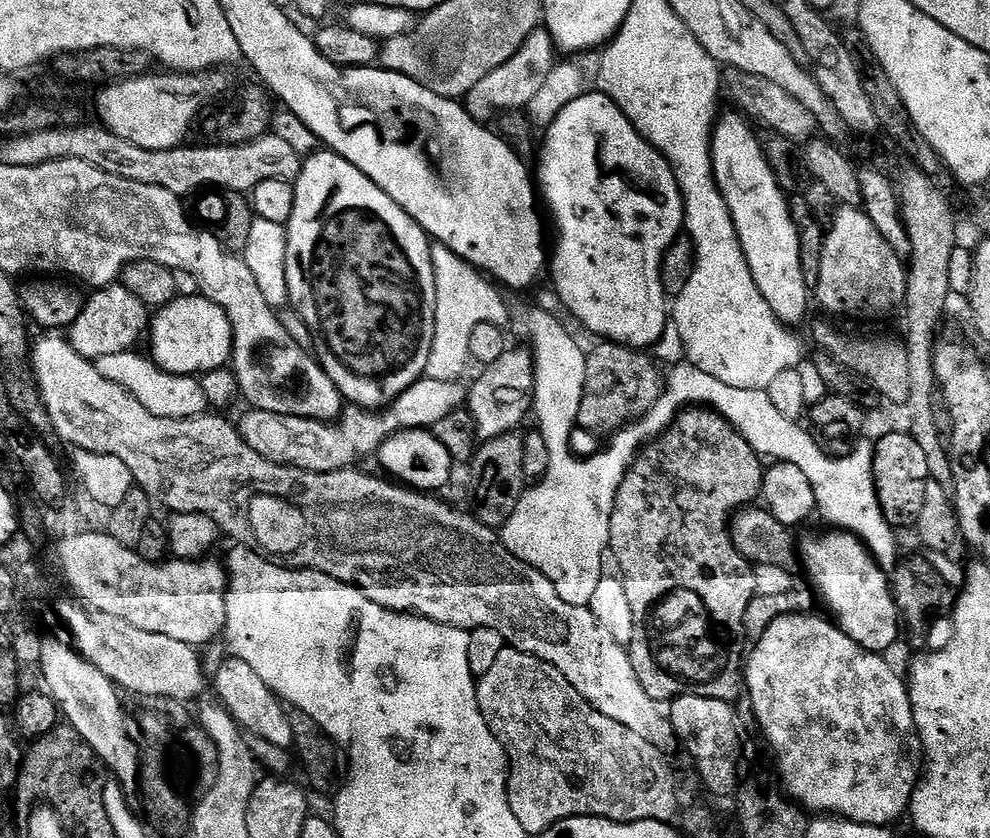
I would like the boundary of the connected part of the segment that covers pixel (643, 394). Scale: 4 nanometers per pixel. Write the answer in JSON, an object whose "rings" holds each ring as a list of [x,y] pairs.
{"rings":[[[611,342],[597,344],[600,345],[588,352],[586,386],[576,423],[588,432],[615,434],[621,428],[641,420],[650,406],[658,402],[662,391],[662,372],[660,376],[647,351],[626,348],[623,344]]]}

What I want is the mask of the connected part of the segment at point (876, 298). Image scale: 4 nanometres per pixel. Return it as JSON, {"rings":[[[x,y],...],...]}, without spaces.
{"rings":[[[840,206],[837,207],[834,215],[831,217],[832,229],[827,229],[824,237],[824,253],[820,255],[820,277],[814,286],[814,300],[825,308],[827,315],[832,318],[836,316],[861,316],[864,320],[876,320],[879,316],[888,316],[896,307],[901,307],[906,298],[906,282],[908,281],[908,269],[906,267],[906,260],[901,253],[894,250],[894,246],[890,246],[890,242],[886,242],[886,238],[882,238],[882,234],[878,232],[878,226],[874,226],[874,222],[870,220],[867,213],[864,212],[863,207],[860,206]]]}

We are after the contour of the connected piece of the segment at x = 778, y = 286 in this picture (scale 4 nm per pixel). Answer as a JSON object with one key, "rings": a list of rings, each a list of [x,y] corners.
{"rings":[[[721,115],[712,129],[714,178],[736,220],[738,238],[744,244],[746,262],[752,267],[762,298],[768,300],[770,310],[783,324],[796,326],[800,316],[808,312],[808,300],[810,304],[810,286],[800,270],[800,235],[786,211],[786,194],[777,185],[775,174],[768,170],[759,139],[753,136],[752,140],[753,125],[743,115],[735,115]]]}

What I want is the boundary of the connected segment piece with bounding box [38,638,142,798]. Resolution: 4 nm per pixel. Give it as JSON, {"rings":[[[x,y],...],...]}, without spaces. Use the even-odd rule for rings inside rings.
{"rings":[[[45,639],[38,670],[44,674],[43,687],[62,711],[63,719],[98,754],[105,769],[121,784],[128,798],[138,792],[142,771],[142,733],[137,717],[131,716],[120,701],[121,689],[98,666],[81,656],[71,643]]]}

